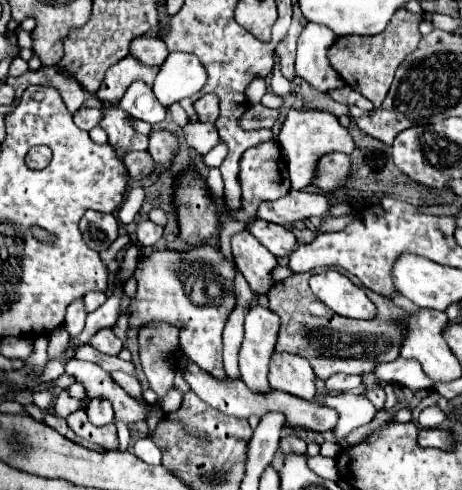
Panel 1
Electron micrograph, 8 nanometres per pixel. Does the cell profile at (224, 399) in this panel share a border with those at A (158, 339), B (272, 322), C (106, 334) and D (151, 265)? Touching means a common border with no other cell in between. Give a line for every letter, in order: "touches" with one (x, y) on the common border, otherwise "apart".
A: touches (172, 361)
B: touches (253, 389)
C: apart
D: touches (200, 366)

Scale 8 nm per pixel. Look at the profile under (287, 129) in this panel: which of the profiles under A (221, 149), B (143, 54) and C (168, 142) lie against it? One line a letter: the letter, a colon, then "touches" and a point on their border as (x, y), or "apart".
A: apart
B: apart
C: apart

